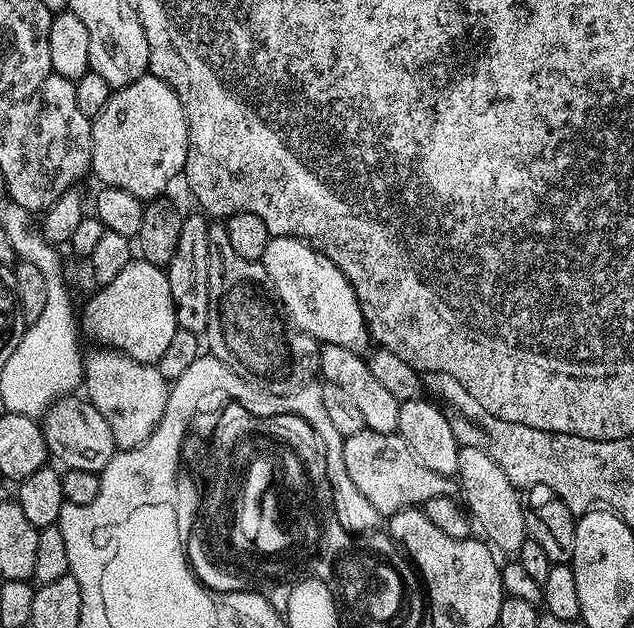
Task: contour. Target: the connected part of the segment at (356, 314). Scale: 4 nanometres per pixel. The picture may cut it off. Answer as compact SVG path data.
M277 235L266 245L262 262L280 298L283 314L296 331L314 337L321 345L342 345L342 349L361 353L369 350L368 322L350 281L334 261L303 239Z

